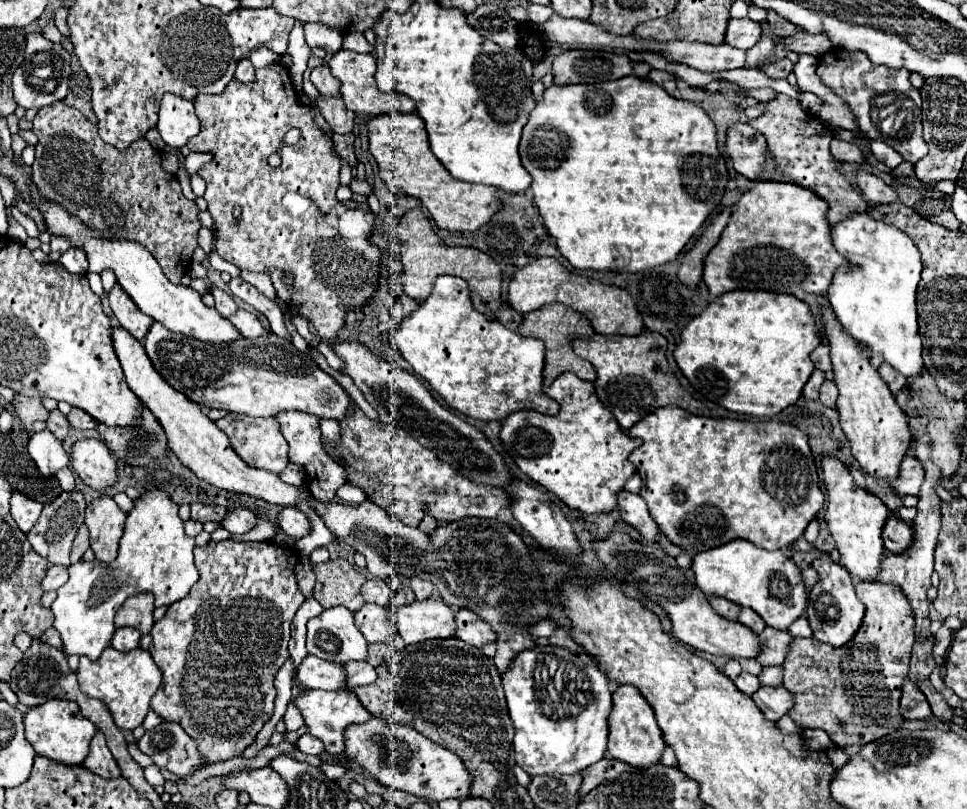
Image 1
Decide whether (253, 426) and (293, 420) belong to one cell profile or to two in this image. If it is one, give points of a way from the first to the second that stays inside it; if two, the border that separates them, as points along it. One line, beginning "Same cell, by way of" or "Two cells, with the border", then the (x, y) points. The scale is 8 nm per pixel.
Two cells, with the border (275, 416), (280, 425), (281, 433), (286, 439), (286, 444), (288, 444), (288, 458), (290, 462)

